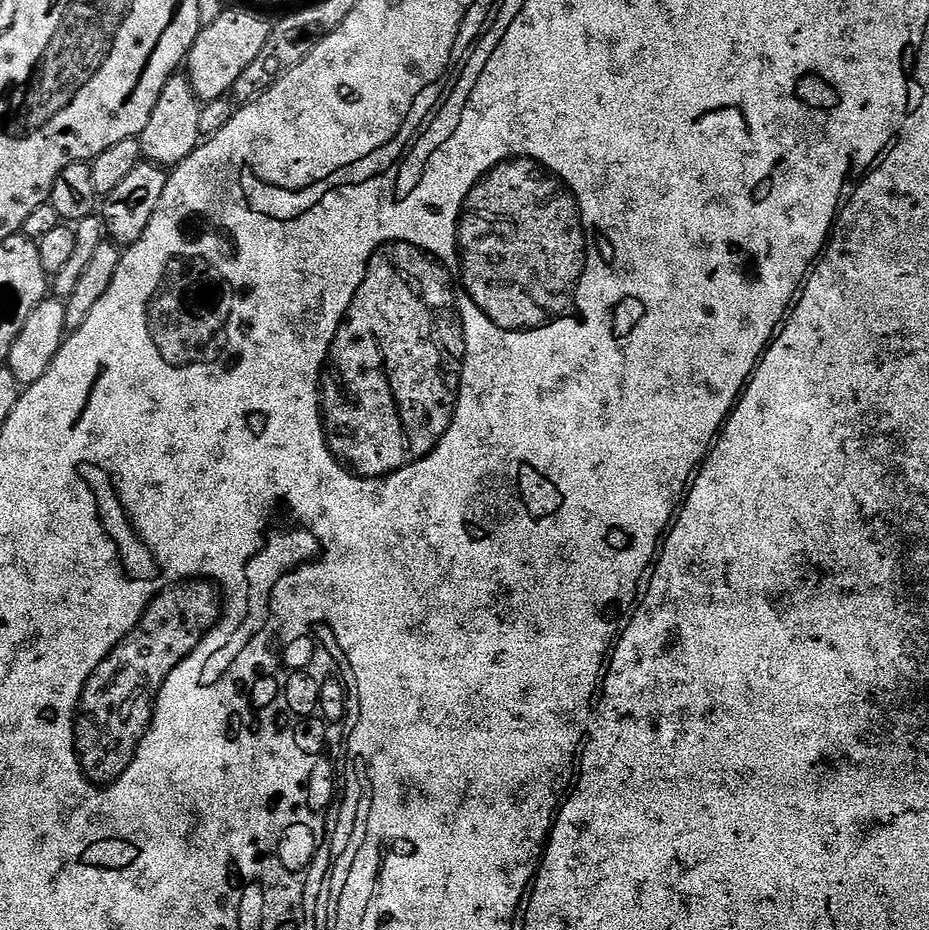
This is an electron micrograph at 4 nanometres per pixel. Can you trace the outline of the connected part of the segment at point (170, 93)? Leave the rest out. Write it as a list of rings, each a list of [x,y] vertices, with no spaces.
[[[187,75],[171,76],[162,86],[162,94],[158,94],[158,102],[154,102],[154,114],[150,114],[150,122],[146,122],[146,130],[138,138],[140,154],[145,161],[159,164],[165,170],[171,170],[181,164],[202,142],[199,132],[199,114],[202,102],[194,94],[194,86]]]

